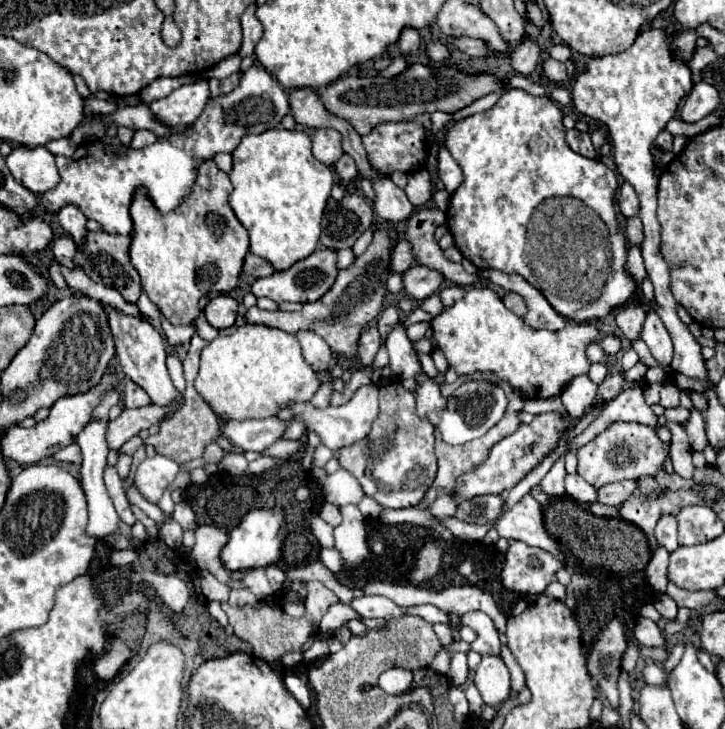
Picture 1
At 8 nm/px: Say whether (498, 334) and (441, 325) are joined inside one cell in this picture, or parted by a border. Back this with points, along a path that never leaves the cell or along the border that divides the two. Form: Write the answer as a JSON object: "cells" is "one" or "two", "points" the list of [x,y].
{"cells":"one","points":[[472,328]]}

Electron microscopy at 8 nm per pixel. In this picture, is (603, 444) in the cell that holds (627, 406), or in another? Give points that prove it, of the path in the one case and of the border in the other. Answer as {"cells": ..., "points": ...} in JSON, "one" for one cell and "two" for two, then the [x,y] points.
{"cells":"two","points":[[577,450],[593,441],[602,431],[608,429],[612,423],[628,422],[641,423],[651,427],[664,444],[665,450],[668,451]]}

